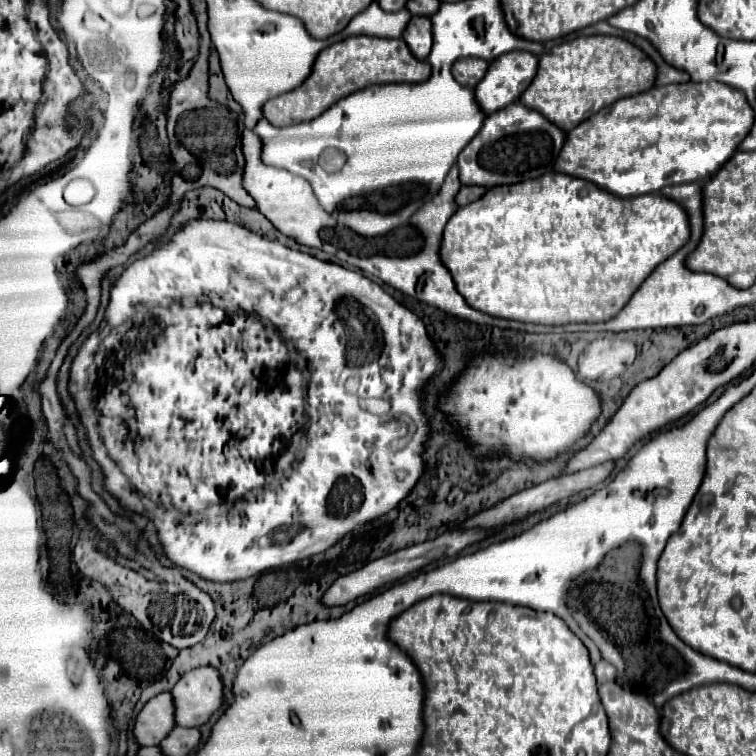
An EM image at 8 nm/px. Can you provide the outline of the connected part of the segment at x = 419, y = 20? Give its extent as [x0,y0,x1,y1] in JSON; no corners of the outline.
[403,17,433,61]

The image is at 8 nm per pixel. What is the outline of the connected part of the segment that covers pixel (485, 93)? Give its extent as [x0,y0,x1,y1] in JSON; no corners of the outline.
[475,51,537,115]

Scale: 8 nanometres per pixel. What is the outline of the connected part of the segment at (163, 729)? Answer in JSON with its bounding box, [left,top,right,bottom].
[135,693,175,745]

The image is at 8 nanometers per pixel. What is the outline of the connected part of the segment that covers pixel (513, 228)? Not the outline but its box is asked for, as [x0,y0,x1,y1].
[441,173,689,323]

